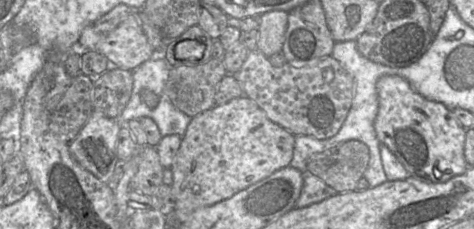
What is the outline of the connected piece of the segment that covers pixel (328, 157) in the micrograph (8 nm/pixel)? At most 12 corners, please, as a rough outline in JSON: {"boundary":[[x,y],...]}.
{"boundary":[[358,140],[310,157],[307,173],[355,191],[370,159]]}

